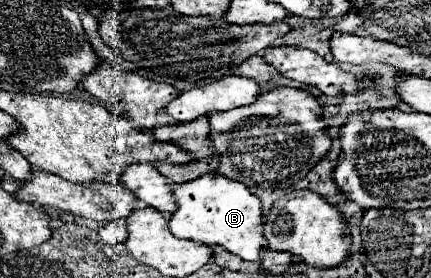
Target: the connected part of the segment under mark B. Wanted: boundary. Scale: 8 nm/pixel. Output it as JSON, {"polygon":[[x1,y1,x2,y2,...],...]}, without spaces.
{"polygon":[[203,174,191,182,171,184,177,210,169,218,169,230,177,238,191,238,203,244,217,244,243,260,259,260,263,248,261,200,241,182,221,174]]}

